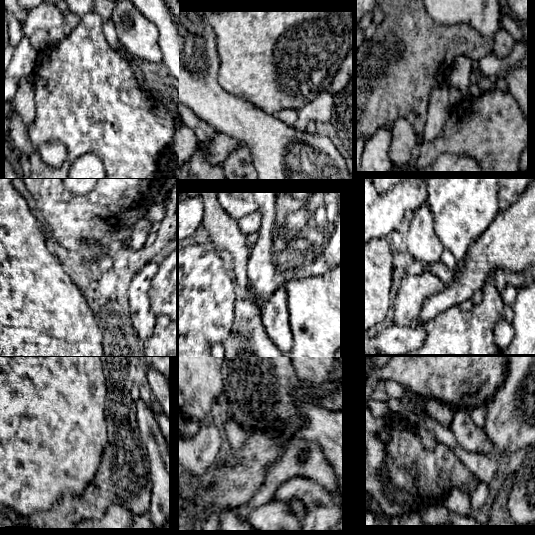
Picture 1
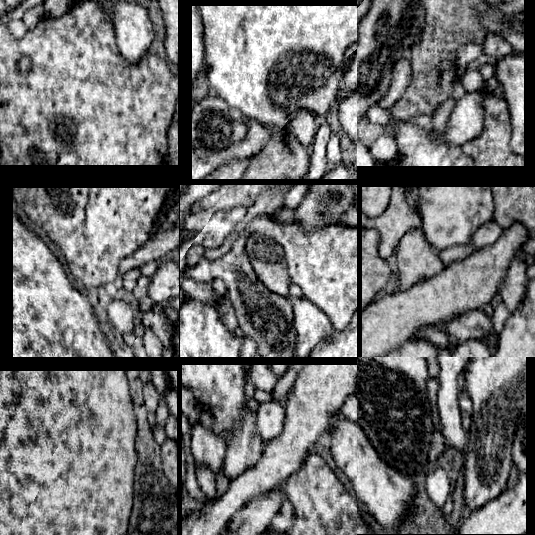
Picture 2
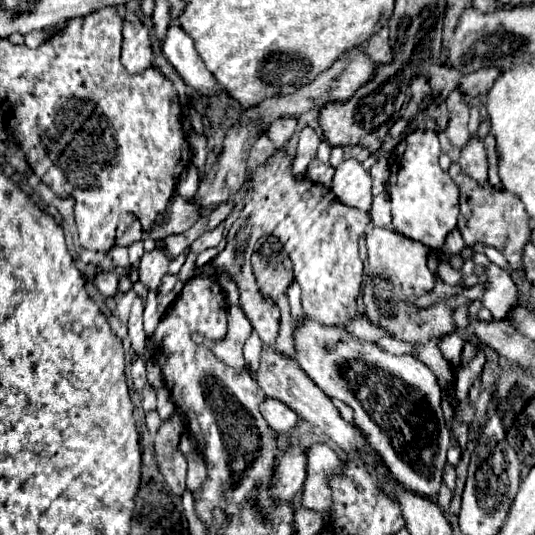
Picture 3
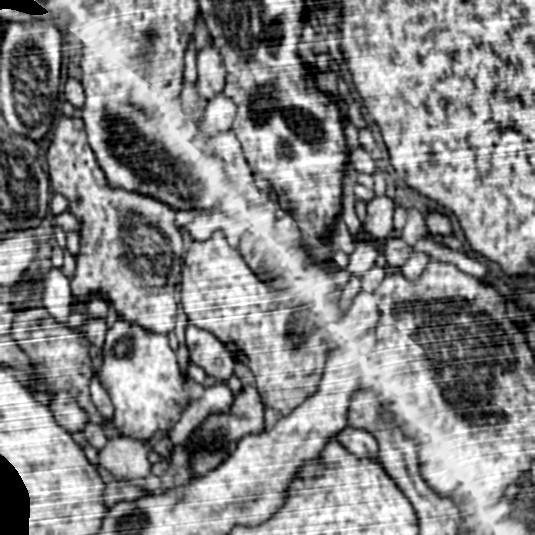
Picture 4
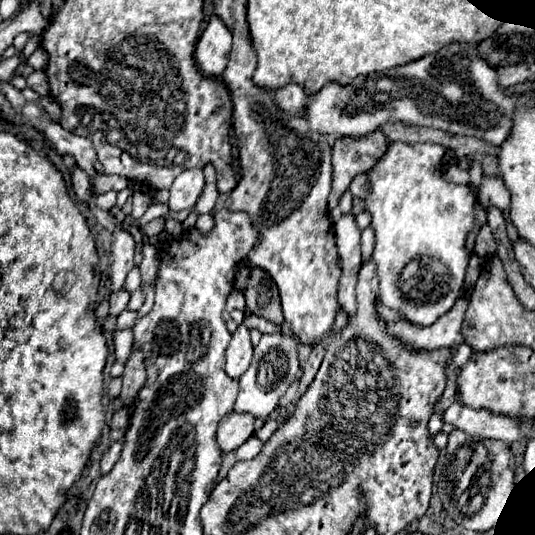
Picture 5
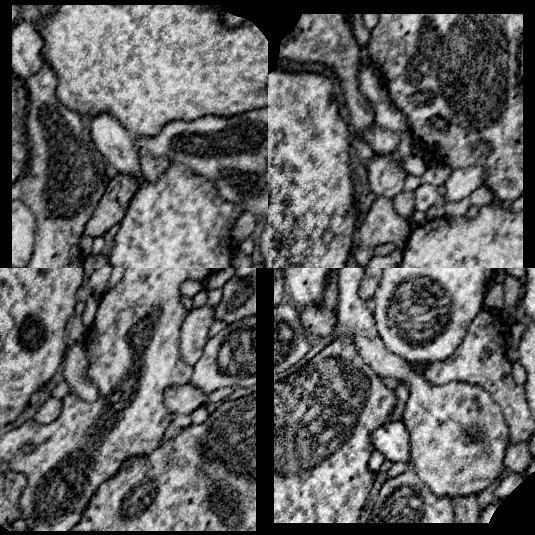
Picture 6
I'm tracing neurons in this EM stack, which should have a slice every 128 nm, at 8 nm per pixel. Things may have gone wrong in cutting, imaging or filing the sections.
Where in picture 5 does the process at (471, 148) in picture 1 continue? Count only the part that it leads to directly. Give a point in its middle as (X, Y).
(496, 318)

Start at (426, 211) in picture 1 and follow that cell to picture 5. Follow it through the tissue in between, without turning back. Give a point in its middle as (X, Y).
(365, 430)

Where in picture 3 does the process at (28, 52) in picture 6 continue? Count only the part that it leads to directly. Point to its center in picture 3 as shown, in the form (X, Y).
(137, 49)

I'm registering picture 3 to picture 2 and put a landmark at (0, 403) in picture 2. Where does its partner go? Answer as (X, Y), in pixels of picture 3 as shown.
(4, 381)

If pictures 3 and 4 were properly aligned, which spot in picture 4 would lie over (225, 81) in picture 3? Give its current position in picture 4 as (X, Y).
(347, 460)

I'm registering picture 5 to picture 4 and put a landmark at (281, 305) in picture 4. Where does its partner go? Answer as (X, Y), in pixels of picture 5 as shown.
(272, 247)

